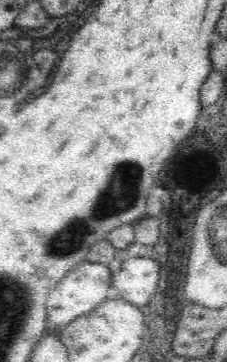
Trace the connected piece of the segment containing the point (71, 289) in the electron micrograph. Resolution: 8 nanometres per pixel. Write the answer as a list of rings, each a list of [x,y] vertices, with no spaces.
[[[88,260],[79,262],[77,266],[65,274],[64,280],[50,292],[48,296],[48,320],[58,327],[70,324],[75,318],[88,314],[97,305],[107,299],[106,292],[112,284],[113,274],[104,264]]]

